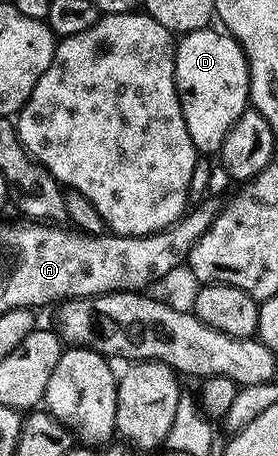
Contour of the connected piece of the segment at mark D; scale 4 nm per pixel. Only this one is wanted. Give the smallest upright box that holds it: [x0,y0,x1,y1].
[174,28,250,156]

